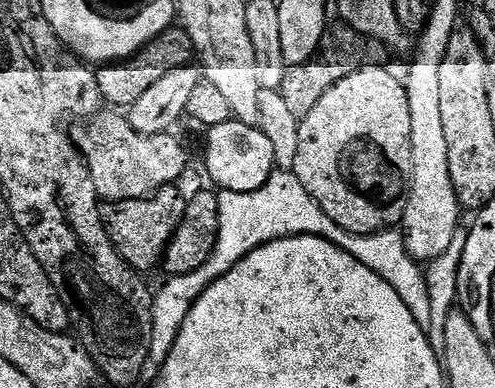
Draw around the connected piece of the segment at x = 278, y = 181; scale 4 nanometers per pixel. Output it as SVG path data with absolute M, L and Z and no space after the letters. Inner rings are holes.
M277 169L270 176L270 180L266 180L266 184L254 192L220 190L219 196L220 231L210 260L206 260L202 268L197 268L195 272L190 272L186 276L169 277L168 283L160 291L158 289L155 291L152 299L150 355L153 363L162 364L166 356L170 356L170 348L174 348L174 340L178 340L178 332L186 316L190 316L190 308L194 308L198 296L202 296L202 292L206 292L206 288L214 284L214 280L230 272L234 264L238 264L259 246L265 246L279 238L293 238L299 234L325 238L326 241L345 250L350 256L354 256L354 260L366 264L370 272L382 276L382 280L386 280L386 284L390 284L394 292L402 296L402 304L410 308L410 316L414 316L414 320L418 320L418 324L426 328L431 347L436 354L441 356L444 354L446 323L459 297L457 276L460 274L462 254L465 252L469 231L465 225L461 224L454 230L453 241L442 256L436 257L424 267L410 256L404 243L403 233L399 229L383 230L377 234L351 234L338 228L338 224L334 224L334 220L330 220L330 216L326 216L326 212L318 208L314 196L310 196L310 192L302 188L298 176L291 170Z

